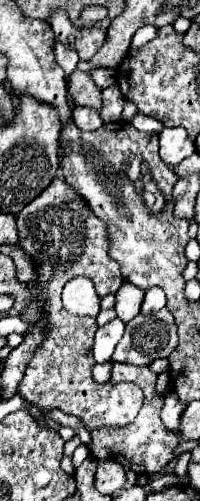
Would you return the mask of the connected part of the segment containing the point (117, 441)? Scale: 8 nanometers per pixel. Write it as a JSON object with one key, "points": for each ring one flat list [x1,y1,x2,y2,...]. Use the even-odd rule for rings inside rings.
{"points":[[113,362,113,370,111,370,111,384,119,384,119,382,135,382,137,386,143,388,145,394,145,402,137,414,137,418,123,426,123,428,99,428,91,432,91,444,89,444,89,452,95,460,115,460,115,462,123,462,123,468,127,472,135,472,135,474,155,474,159,472,167,462,173,460,173,450,175,446,181,444,181,440,169,432,165,428,165,424,159,418,161,406,163,406,163,396,159,396,155,392,155,380,157,374,153,374,149,368,141,368,141,366,129,366,129,364,117,364]]}

